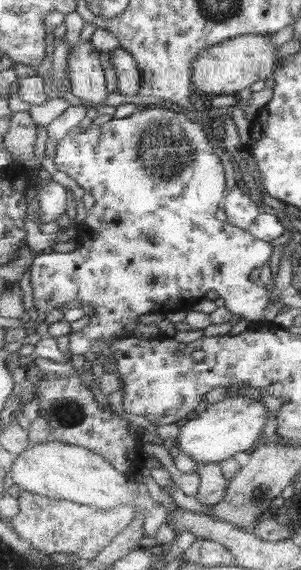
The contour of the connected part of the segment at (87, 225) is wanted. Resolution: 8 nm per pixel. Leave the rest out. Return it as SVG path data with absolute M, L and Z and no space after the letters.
M151 106L147 108L138 108L128 117L112 118L110 121L100 125L92 124L89 128L77 126L58 144L56 158L54 159L56 166L59 170L67 172L87 193L91 194L95 198L95 203L87 210L84 221L79 225L80 238L78 242L80 245L74 251L66 253L55 251L52 253L39 252L34 256L30 274L32 276L31 284L35 294L36 308L41 312L53 312L53 310L61 308L65 302L73 302L73 300L91 304L91 322L83 330L72 332L69 336L68 350L73 355L83 356L85 352L91 350L91 345L95 344L95 341L101 340L101 338L108 346L111 346L113 341L121 339L121 337L133 336L133 327L139 323L141 315L154 312L188 311L199 300L205 299L205 294L209 290L215 290L218 296L225 300L225 305L231 312L243 316L247 321L255 322L260 320L262 316L268 317L265 308L269 304L270 291L267 287L261 285L255 279L255 276L259 268L265 266L269 262L269 258L273 256L274 246L261 240L247 229L239 228L229 223L228 220L221 221L217 218L217 212L223 208L223 198L226 198L227 174L225 174L223 164L221 164L221 158L215 156L215 152L213 152L215 148L211 144L212 134L209 132L208 126L195 120L185 110L175 112L175 110L165 110L165 108L151 108Z

